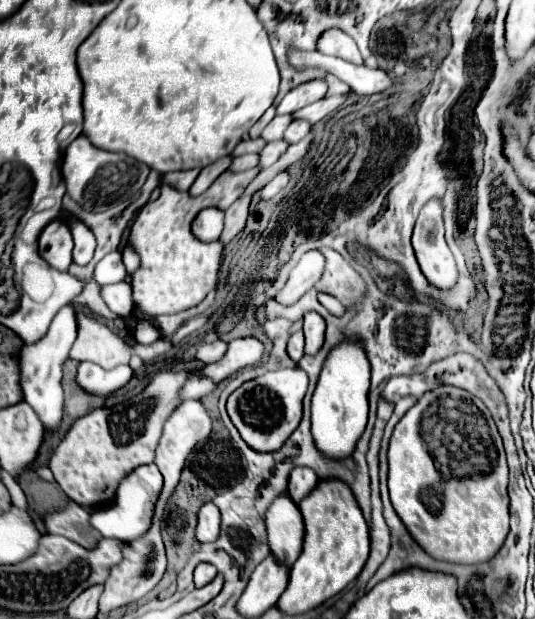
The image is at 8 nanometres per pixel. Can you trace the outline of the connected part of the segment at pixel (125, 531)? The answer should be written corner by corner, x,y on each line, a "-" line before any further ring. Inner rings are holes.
154,463
144,465
140,469
134,469
132,475
128,475
124,481
121,481
114,505
108,509
102,509
102,511
92,511
88,523
102,537
116,537
122,541
134,541
136,537
144,535
148,531
148,525
152,523
152,515
154,515
154,507
156,507
160,489
162,489
162,477
160,477
160,471
156,469

